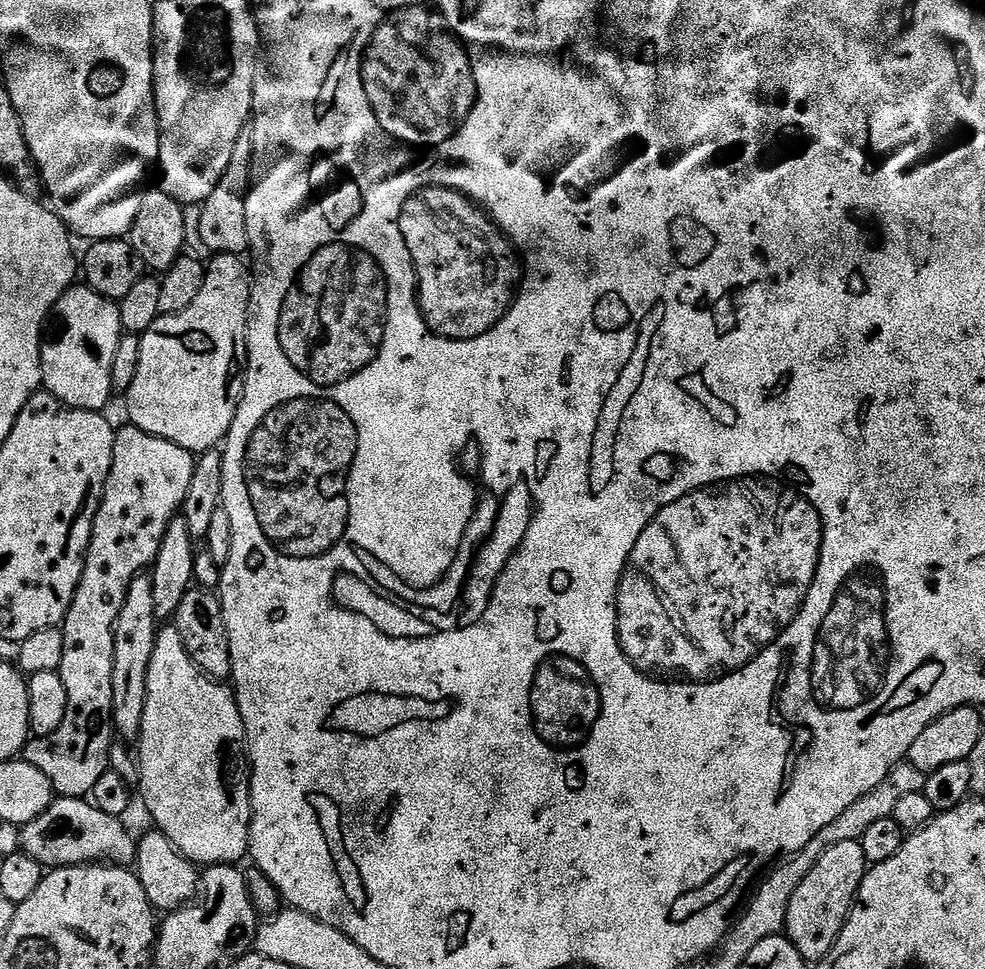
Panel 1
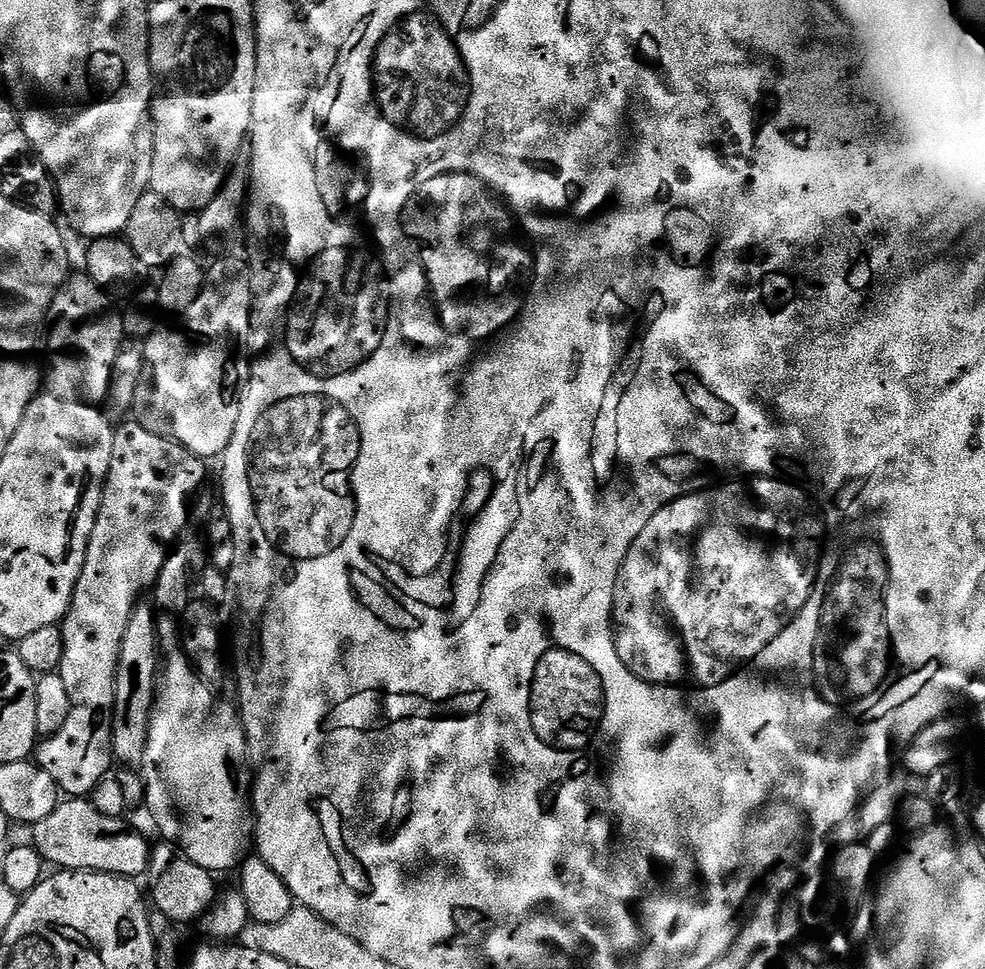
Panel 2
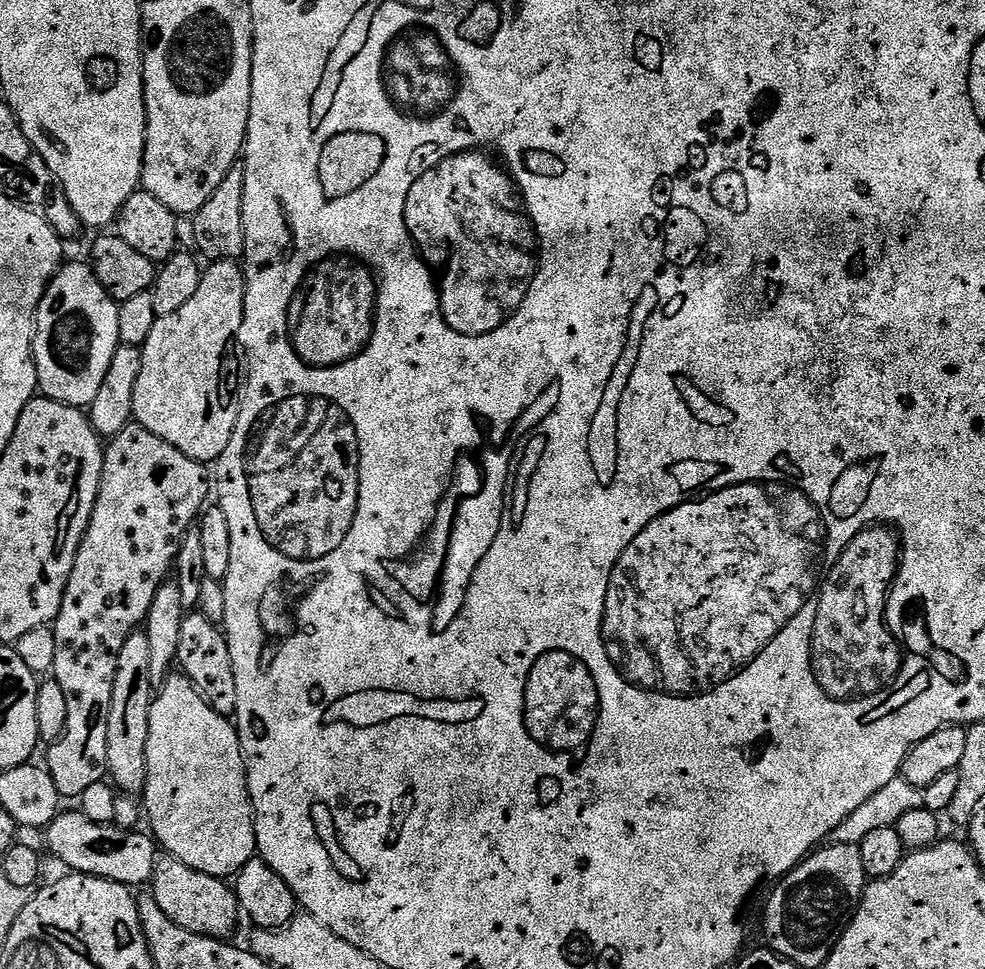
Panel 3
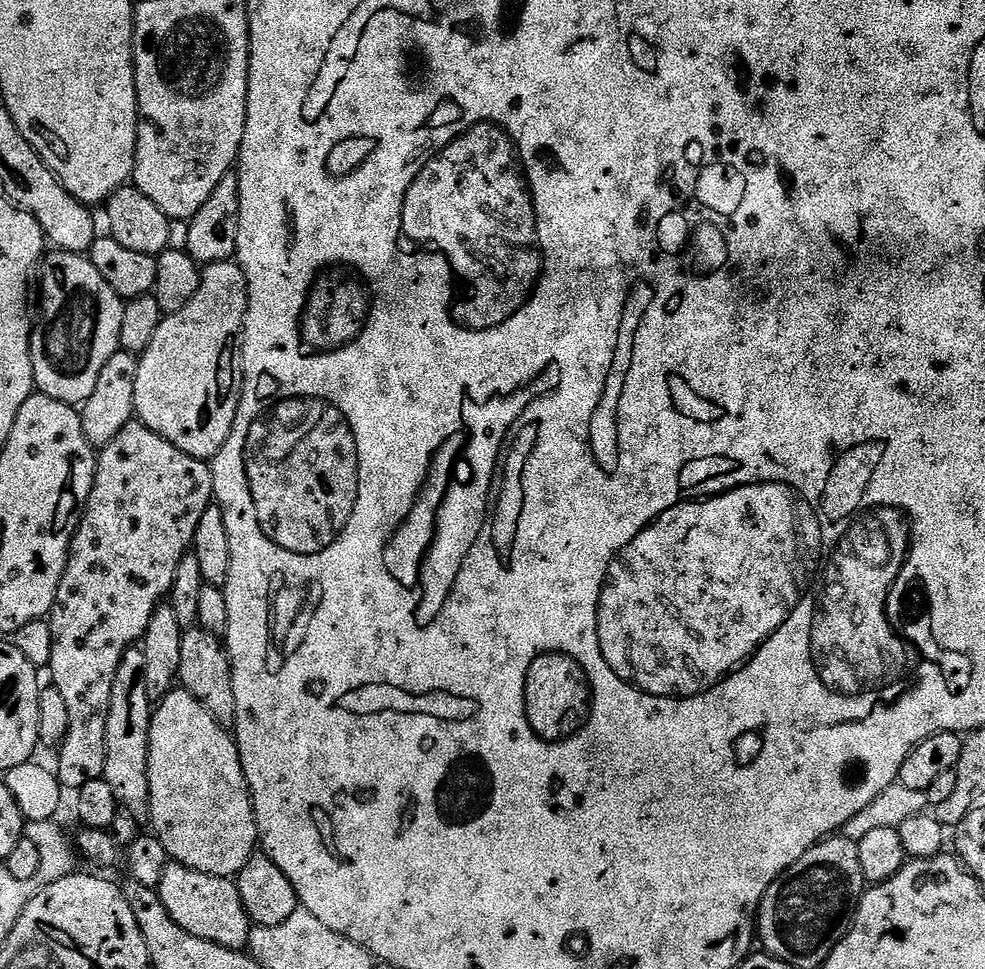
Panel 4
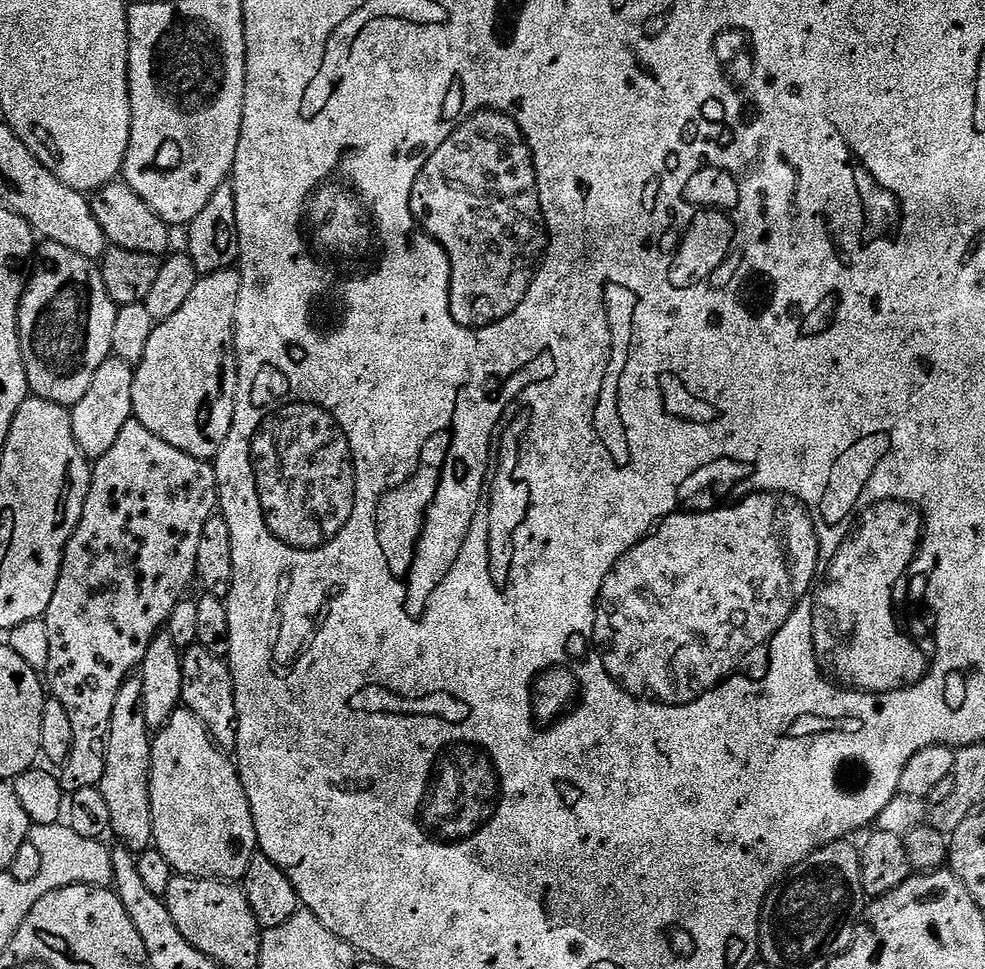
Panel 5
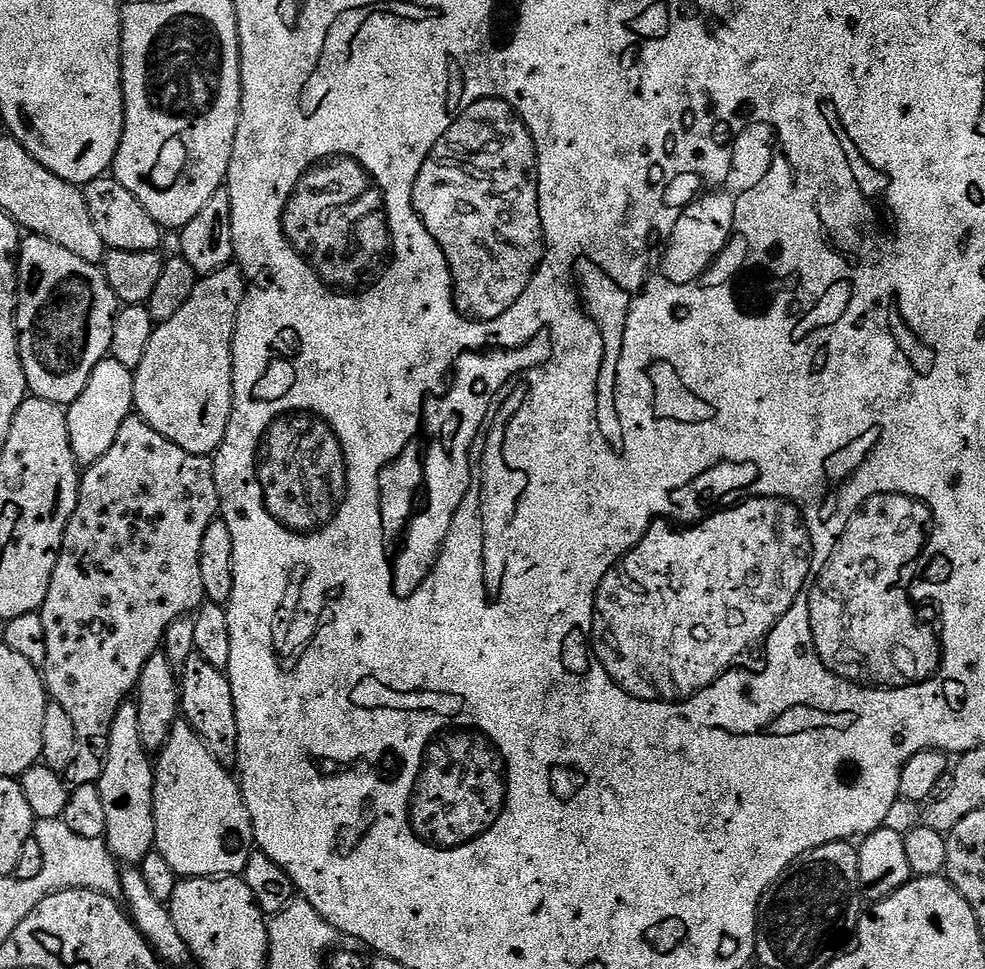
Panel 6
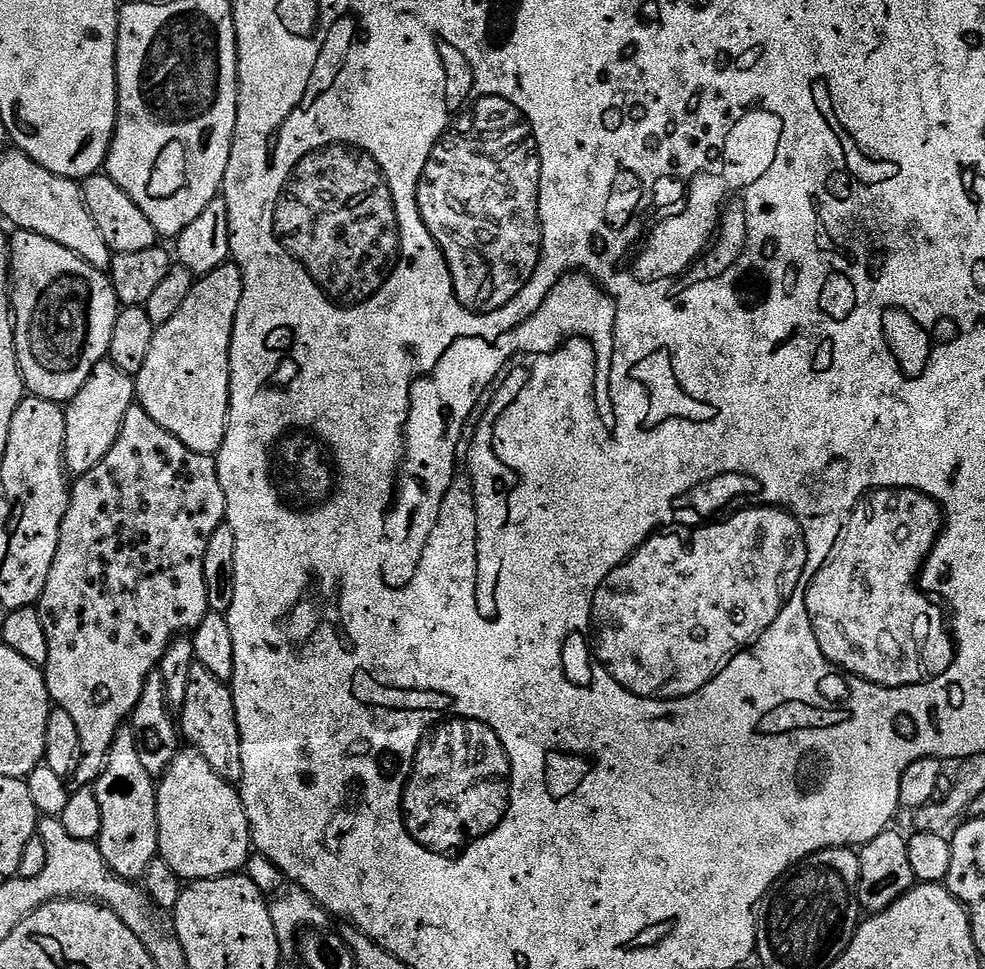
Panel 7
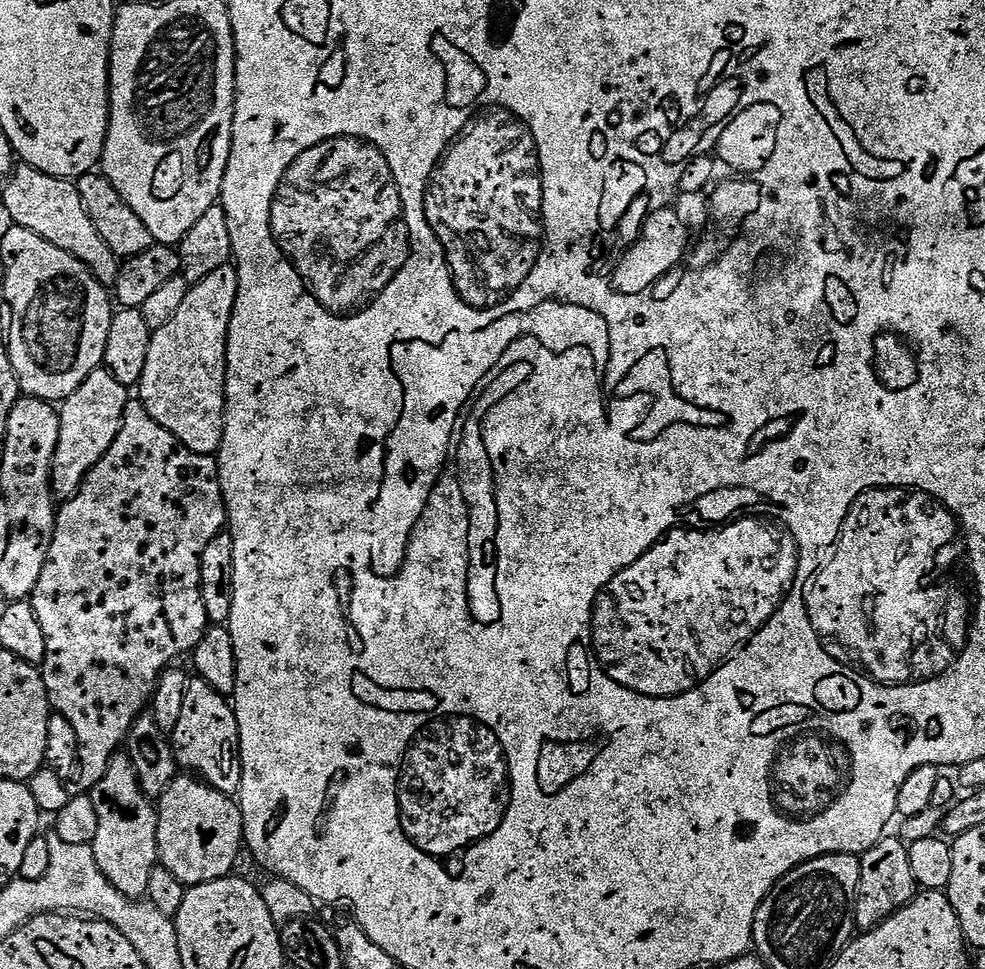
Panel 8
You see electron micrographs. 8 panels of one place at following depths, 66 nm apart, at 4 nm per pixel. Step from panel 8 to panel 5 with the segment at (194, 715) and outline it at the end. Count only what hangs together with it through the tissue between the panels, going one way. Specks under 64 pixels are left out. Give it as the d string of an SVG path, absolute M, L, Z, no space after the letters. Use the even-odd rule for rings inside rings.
M199 642L182 652L182 704L189 708L204 723L212 740L220 748L232 750L236 747L238 734L238 710L234 698L234 682L223 655L211 652Z

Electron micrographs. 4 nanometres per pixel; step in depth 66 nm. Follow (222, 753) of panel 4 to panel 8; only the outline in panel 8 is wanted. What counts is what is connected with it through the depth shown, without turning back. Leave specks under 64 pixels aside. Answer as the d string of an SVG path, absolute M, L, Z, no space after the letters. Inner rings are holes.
M192 774L177 775L175 782L158 798L158 857L159 863L174 878L178 878L186 886L205 884L221 880L223 876L233 875L236 859L240 856L240 848L245 847L244 823L239 803L233 797L219 792L211 784Z

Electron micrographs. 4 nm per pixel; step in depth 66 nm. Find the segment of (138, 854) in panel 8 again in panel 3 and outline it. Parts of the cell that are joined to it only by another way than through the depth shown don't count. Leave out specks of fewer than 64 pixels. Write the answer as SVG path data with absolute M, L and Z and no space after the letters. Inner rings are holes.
M143 630L132 632L118 654L118 670L112 683L110 726L106 730L108 776L121 793L143 793L148 781L146 742L150 734L150 710L154 699L154 685L150 678L150 642Z

